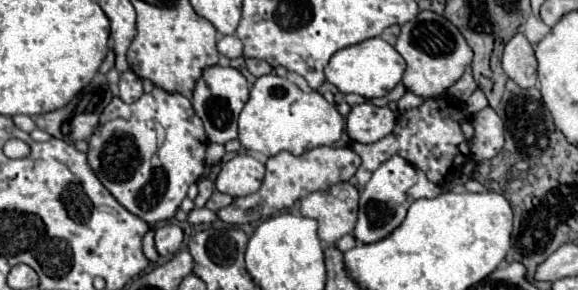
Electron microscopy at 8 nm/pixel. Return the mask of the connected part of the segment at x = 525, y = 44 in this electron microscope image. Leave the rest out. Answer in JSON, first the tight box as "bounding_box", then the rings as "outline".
{"bounding_box":[503,33,537,87],"outline":[[[517,33],[503,51],[503,69],[519,87],[535,87],[537,83],[537,59],[533,47],[525,35]]]}

